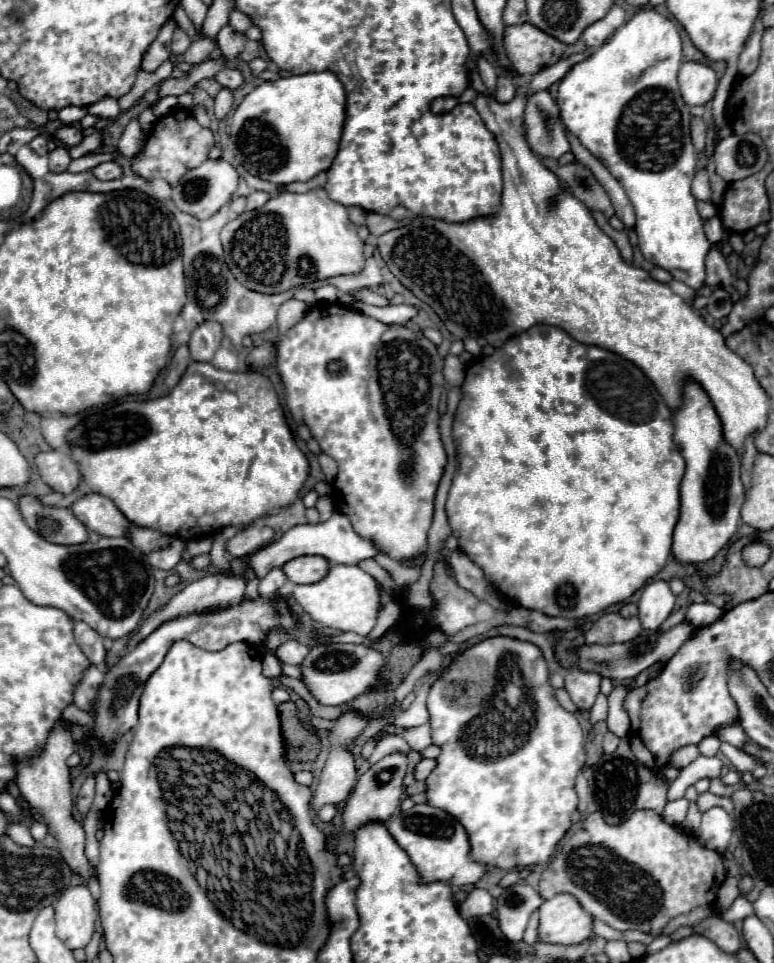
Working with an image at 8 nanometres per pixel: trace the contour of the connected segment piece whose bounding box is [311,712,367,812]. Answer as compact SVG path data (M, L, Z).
M347 712L343 714L333 732L329 734L329 744L331 744L331 754L327 758L327 764L323 768L323 774L319 778L319 786L315 790L315 796L311 800L311 806L315 812L319 812L325 804L337 804L341 800L345 800L349 796L349 792L353 790L355 782L357 782L357 770L355 770L355 764L353 764L353 754L351 754L351 746L353 746L353 740L361 734L361 730L365 728L367 720L361 716L361 714L355 714L355 712Z

